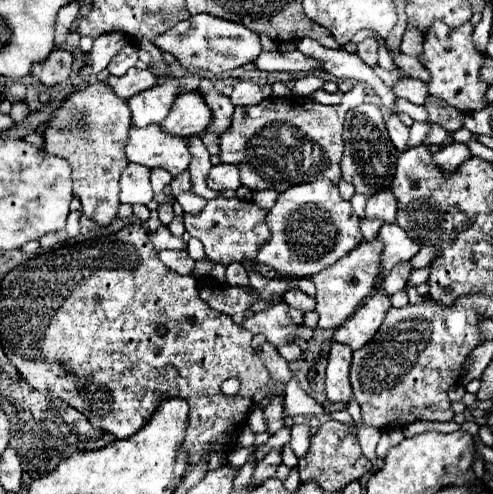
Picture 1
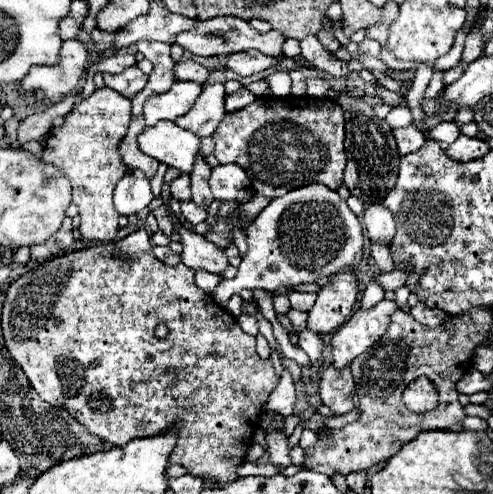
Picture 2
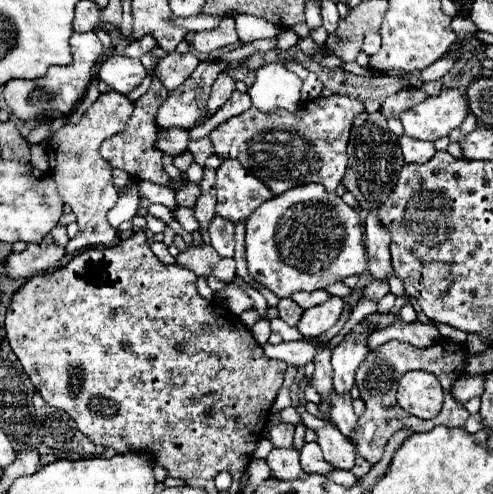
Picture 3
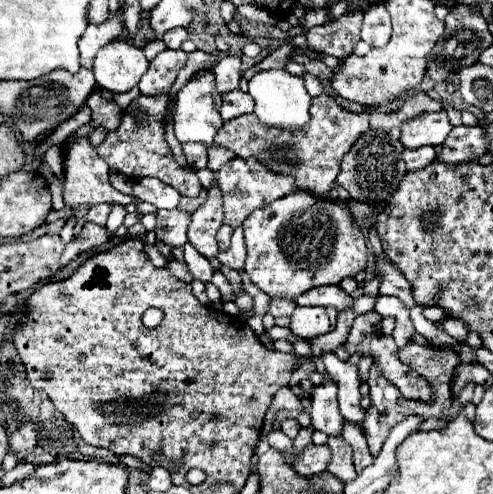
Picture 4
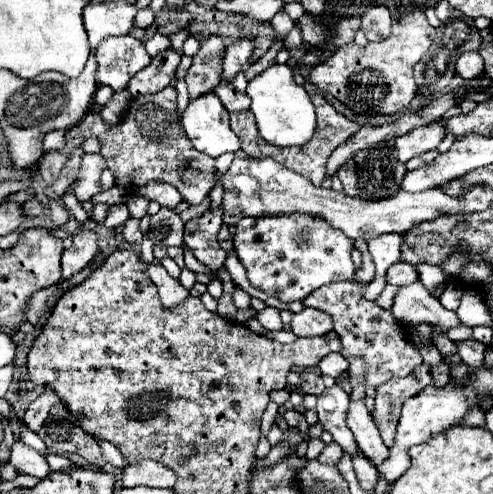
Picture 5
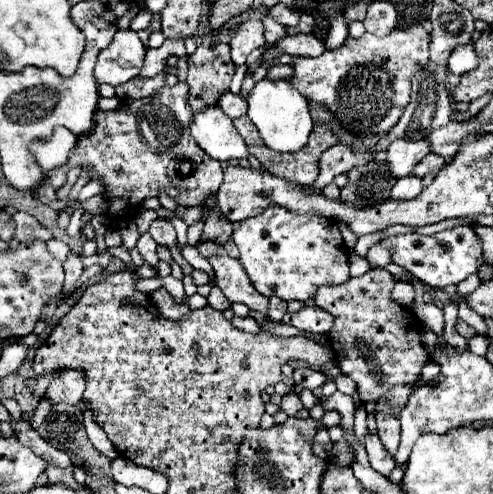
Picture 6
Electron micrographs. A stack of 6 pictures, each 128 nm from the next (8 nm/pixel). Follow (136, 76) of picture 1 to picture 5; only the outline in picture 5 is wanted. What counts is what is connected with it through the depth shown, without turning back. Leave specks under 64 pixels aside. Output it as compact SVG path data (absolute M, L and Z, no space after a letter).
M108 36L96 48L96 78L114 92L126 90L130 78L150 64L144 44L132 36Z

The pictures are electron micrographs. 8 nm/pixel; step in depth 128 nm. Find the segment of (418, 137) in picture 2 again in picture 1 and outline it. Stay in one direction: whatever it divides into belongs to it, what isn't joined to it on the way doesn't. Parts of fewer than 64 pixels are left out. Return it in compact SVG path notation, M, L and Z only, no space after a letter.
M392 114L388 120L386 120L386 130L390 134L390 140L392 144L398 148L398 150L404 150L406 144L408 144L408 132L410 128L406 124L402 124L402 120L398 120L396 114Z

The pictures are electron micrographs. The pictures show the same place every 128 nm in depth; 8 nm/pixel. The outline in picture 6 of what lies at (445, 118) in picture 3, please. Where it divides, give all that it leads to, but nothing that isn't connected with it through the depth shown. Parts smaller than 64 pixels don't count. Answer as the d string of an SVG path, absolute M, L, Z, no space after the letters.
M398 138L388 146L388 164L392 170L392 176L402 178L412 172L412 168L430 152L428 140L408 140L408 138Z

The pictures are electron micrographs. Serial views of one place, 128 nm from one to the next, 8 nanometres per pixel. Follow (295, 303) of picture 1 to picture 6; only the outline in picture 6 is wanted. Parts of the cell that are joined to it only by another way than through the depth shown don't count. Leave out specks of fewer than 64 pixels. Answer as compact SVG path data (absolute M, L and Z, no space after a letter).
M376 268L340 286L320 286L314 296L314 304L334 316L334 326L328 334L330 348L334 350L342 374L356 382L362 402L376 402L394 384L416 382L430 358L420 342L422 324L408 308L390 298L394 282L388 270Z

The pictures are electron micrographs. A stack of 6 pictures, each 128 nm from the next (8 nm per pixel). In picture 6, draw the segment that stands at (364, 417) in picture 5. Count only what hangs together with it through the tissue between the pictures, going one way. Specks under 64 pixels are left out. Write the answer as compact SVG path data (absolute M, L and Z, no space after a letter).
M368 434L366 440L364 440L364 446L366 446L366 452L368 452L370 464L378 474L390 474L394 470L396 464L392 460L392 456L388 454L388 450L380 444L380 438L376 434Z

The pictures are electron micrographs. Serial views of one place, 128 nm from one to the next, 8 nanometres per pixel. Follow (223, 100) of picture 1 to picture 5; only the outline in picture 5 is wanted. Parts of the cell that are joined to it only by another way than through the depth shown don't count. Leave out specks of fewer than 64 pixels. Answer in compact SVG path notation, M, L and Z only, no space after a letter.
M160 52L158 56L152 58L152 62L142 72L138 72L130 80L130 84L128 84L126 90L134 98L138 98L142 94L160 92L174 78L178 64L180 64L180 54L178 52Z

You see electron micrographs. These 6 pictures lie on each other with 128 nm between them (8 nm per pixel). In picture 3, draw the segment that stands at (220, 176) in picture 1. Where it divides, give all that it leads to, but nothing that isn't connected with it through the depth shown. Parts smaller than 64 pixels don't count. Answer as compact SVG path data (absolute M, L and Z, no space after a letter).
M224 160L216 170L216 214L232 222L248 218L272 192L238 160Z

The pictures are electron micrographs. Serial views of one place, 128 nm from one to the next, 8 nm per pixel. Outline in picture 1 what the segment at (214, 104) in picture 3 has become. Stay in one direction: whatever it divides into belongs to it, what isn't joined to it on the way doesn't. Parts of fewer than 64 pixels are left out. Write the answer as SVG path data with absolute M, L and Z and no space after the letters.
M188 92L182 96L176 96L172 104L172 112L166 120L162 120L158 126L162 132L170 136L192 136L202 134L206 126L212 122L210 108L204 100L200 100L200 94Z

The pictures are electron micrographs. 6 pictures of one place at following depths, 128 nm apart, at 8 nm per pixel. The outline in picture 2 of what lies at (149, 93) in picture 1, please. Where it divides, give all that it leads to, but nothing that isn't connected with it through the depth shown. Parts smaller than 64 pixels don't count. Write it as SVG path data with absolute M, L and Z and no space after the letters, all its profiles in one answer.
M174 82L168 92L162 92L160 96L152 96L144 102L144 120L146 126L156 124L158 120L176 120L200 96L202 86L196 82Z

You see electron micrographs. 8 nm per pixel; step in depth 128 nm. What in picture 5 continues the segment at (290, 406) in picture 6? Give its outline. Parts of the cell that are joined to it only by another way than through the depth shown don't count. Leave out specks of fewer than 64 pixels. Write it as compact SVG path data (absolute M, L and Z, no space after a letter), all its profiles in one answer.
M288 410L288 412L284 414L284 420L286 420L286 424L288 424L290 428L294 428L294 430L298 430L298 432L302 432L302 434L308 432L308 422L306 422L304 414Z

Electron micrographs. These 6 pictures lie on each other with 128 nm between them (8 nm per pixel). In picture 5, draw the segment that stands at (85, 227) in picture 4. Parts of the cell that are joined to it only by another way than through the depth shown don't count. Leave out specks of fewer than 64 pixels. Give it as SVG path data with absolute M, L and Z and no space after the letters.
M80 232L74 236L70 248L62 252L62 278L70 278L80 272L98 252L98 236L94 232Z

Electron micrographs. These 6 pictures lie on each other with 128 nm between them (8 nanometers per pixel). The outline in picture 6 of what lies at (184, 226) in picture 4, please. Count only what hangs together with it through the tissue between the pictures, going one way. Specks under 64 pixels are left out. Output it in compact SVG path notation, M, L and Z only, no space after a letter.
M156 218L150 224L150 230L148 232L156 240L156 244L162 244L162 246L174 246L176 244L176 230L174 230L174 226L168 220Z

